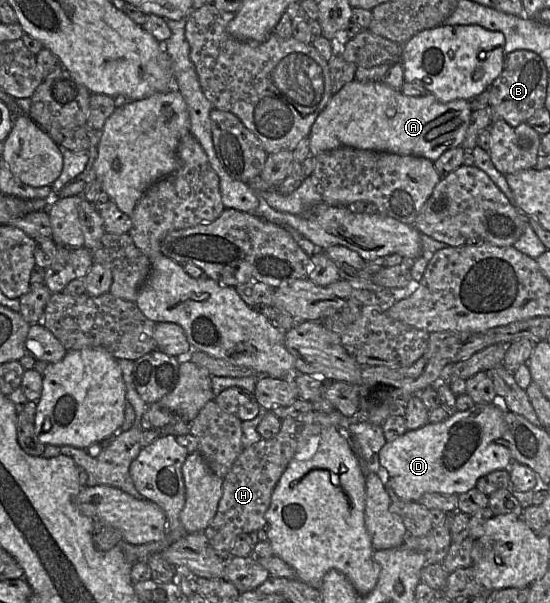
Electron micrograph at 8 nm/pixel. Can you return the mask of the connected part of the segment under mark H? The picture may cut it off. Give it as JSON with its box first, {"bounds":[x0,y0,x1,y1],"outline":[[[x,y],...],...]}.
{"bounds":[203,396,411,560],"outline":[[[402,396],[392,404],[382,405],[376,411],[358,410],[356,417],[347,417],[338,411],[331,413],[312,411],[282,420],[279,433],[271,439],[261,439],[250,447],[243,449],[223,478],[223,493],[215,517],[203,531],[215,552],[223,560],[233,556],[231,549],[240,534],[258,531],[266,524],[265,513],[270,506],[274,488],[295,455],[313,436],[320,435],[330,427],[348,428],[352,421],[365,421],[382,426],[392,416],[404,416],[406,405],[411,396]]]}

